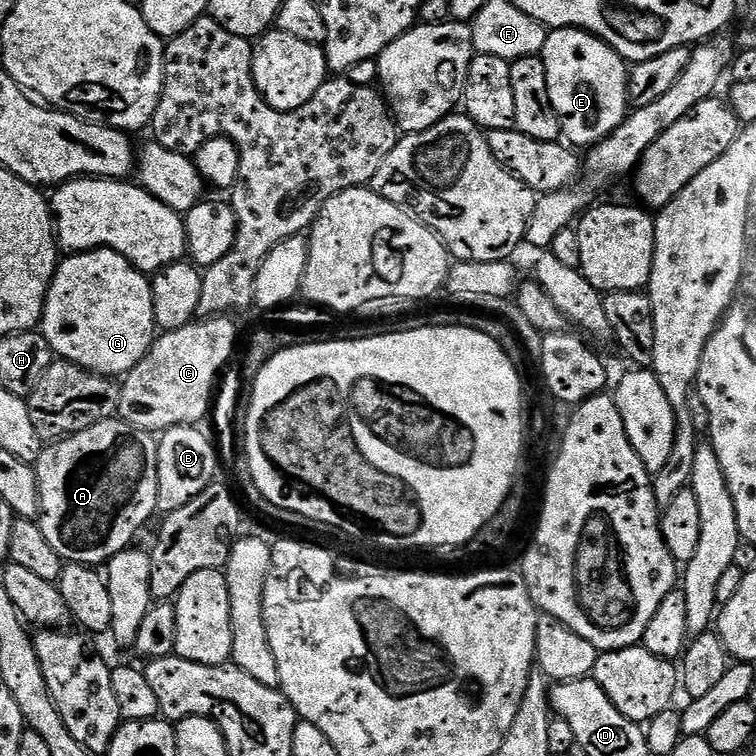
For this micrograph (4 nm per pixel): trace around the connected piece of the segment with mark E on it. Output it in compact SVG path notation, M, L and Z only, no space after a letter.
M558 28L549 31L542 59L546 66L546 86L550 90L550 102L558 114L563 139L569 145L577 149L581 148L580 150L591 148L592 145L607 138L628 115L630 111L628 95L630 68L605 40L599 40L592 33L583 32L580 28Z

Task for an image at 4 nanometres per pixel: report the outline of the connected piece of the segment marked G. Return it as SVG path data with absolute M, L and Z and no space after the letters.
M98 248L90 252L77 252L75 254L65 255L56 265L56 273L54 274L52 285L48 291L48 297L44 303L42 331L44 337L48 339L48 344L52 348L53 353L59 359L68 360L70 363L82 366L86 370L97 372L100 376L111 376L113 378L123 377L134 366L138 366L138 362L142 362L142 358L152 349L152 343L154 343L158 335L156 319L154 318L152 286L149 277L145 273L138 271L137 268L134 268L125 256L113 252L111 248Z

